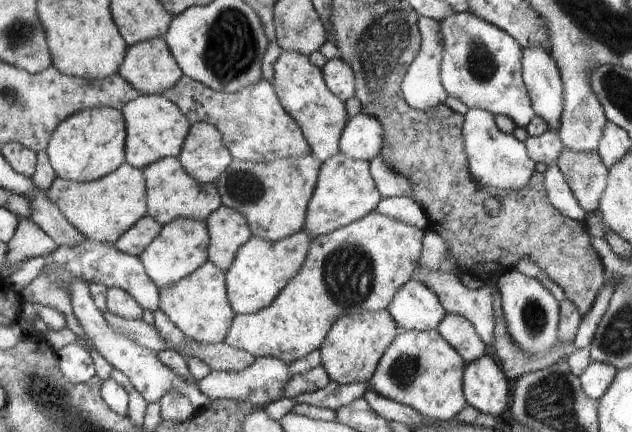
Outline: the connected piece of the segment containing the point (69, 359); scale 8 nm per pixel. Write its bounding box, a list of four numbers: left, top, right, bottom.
[56,343,97,385]

